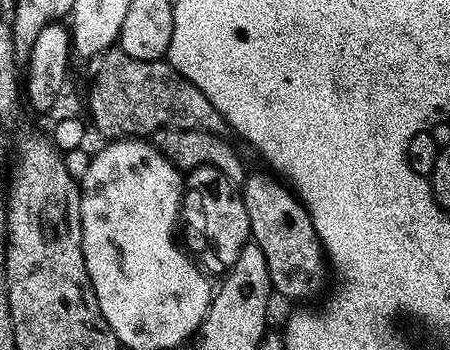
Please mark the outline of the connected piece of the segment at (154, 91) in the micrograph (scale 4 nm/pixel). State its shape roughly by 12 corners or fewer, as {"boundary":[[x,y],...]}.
{"boundary":[[99,57],[91,127],[109,141],[225,131],[164,60]]}

